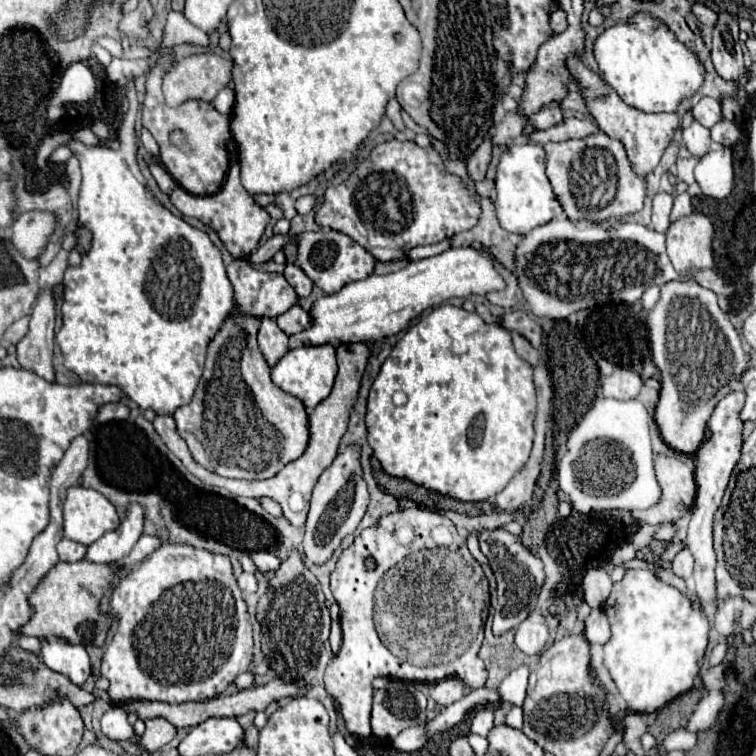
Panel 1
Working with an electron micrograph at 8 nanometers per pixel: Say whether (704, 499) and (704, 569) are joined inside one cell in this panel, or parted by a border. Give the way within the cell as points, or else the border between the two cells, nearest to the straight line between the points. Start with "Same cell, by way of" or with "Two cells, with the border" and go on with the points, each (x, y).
Same cell, by way of (705, 533)

